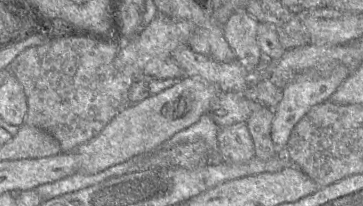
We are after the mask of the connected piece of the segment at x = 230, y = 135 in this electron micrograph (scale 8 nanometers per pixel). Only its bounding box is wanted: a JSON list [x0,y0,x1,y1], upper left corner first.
[217,122,255,164]

